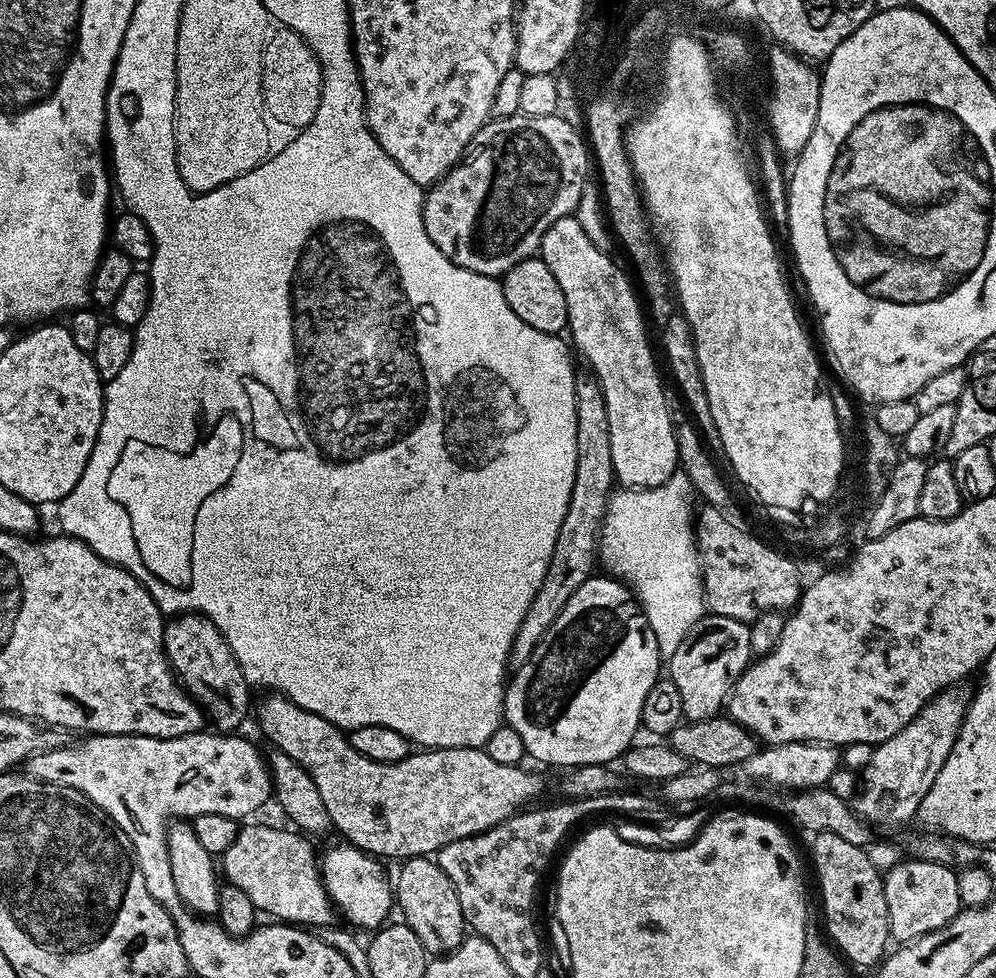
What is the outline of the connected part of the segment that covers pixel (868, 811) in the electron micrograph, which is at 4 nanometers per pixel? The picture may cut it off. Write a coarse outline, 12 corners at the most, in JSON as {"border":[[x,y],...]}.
{"border":[[940,692],[875,745],[854,807],[873,829],[916,820],[973,693]]}

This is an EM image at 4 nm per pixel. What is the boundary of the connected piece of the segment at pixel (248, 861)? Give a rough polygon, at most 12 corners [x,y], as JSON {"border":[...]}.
{"border":[[243,825],[223,879],[265,917],[331,925],[313,841]]}

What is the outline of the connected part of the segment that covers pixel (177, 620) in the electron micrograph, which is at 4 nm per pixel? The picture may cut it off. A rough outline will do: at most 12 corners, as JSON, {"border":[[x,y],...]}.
{"border":[[214,622],[164,625],[173,676],[211,727],[235,733],[250,685]]}

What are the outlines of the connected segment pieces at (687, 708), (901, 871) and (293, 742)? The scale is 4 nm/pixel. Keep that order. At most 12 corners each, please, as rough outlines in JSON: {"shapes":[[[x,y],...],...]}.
{"shapes":[[[706,614],[666,660],[684,720],[725,711],[748,624]],[[904,858],[883,878],[888,935],[909,944],[962,911],[947,864]],[[279,694],[261,734],[370,856],[431,857],[544,780],[483,748],[362,758]]]}

